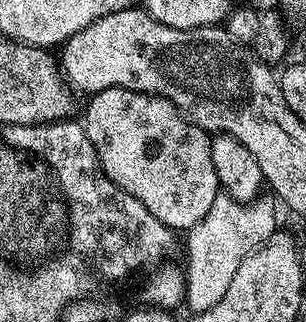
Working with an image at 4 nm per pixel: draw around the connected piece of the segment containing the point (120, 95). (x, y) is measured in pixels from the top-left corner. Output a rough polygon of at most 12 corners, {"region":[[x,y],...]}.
{"region":[[105,89],[102,170],[188,231],[220,192],[211,134],[153,93]]}

